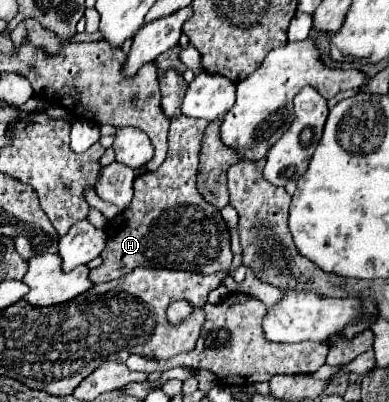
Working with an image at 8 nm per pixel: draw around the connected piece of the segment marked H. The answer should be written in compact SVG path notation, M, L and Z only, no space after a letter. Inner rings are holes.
M171 118L165 162L157 170L135 178L135 198L131 206L105 226L109 240L103 250L103 264L91 270L95 284L121 278L139 266L197 274L229 272L233 262L229 224L197 190L197 164L205 126L207 122L199 118Z

